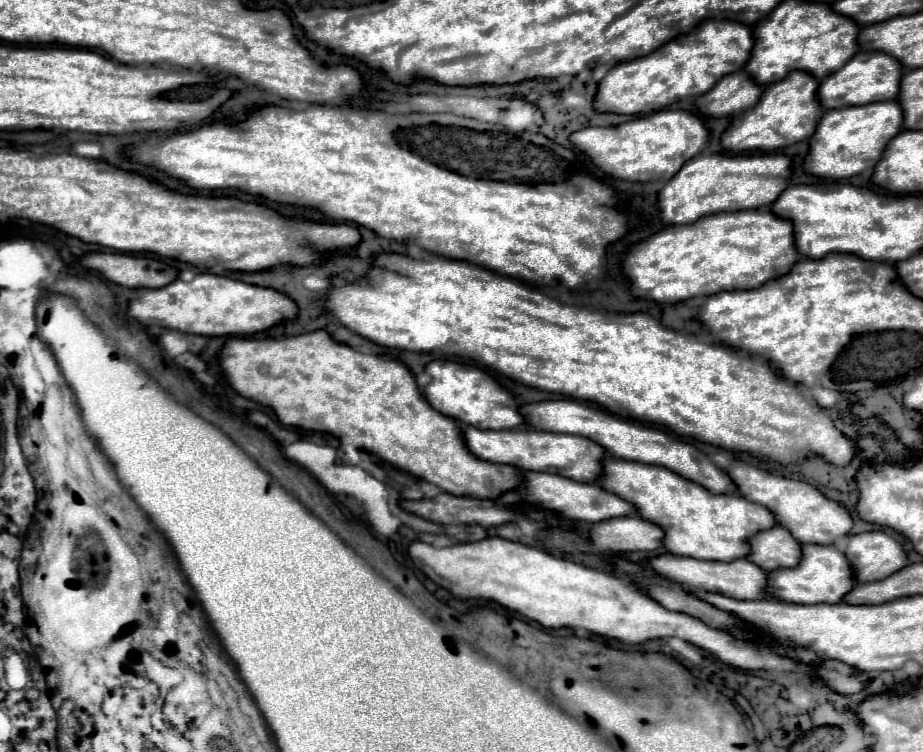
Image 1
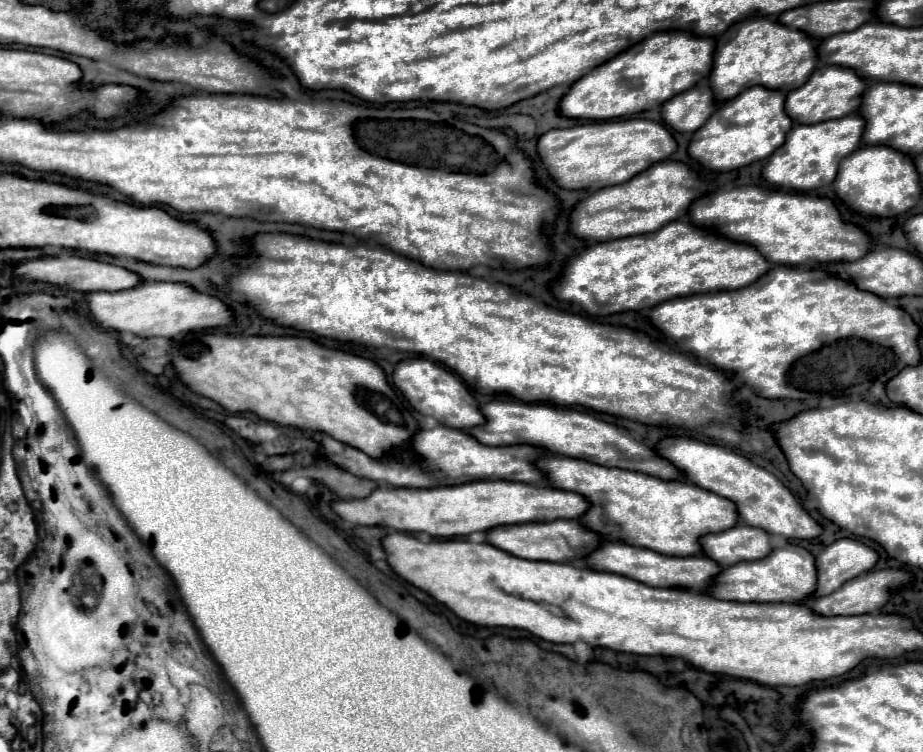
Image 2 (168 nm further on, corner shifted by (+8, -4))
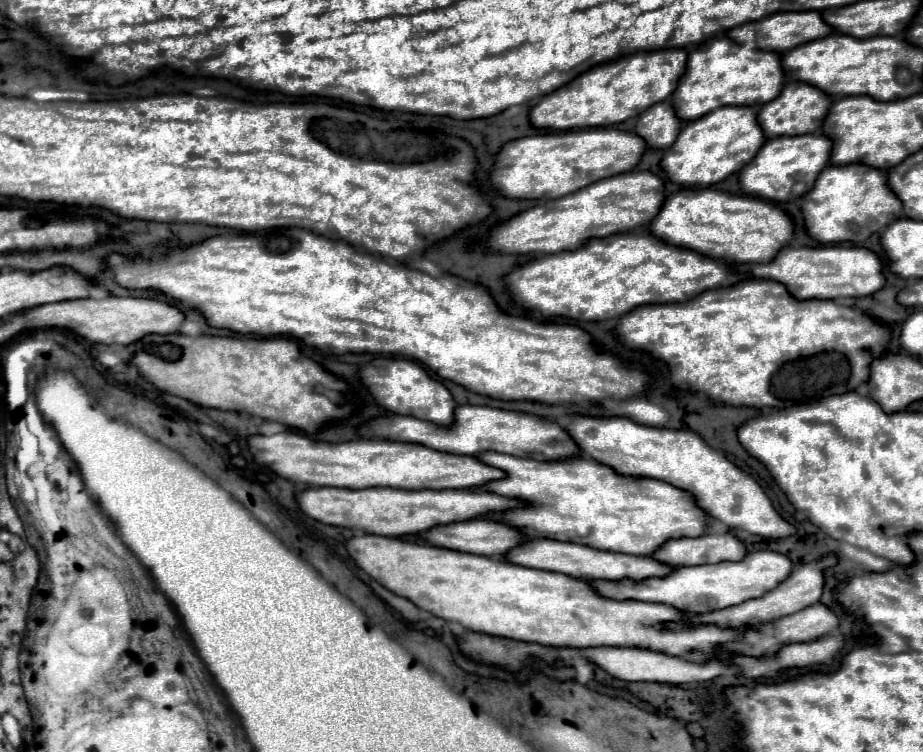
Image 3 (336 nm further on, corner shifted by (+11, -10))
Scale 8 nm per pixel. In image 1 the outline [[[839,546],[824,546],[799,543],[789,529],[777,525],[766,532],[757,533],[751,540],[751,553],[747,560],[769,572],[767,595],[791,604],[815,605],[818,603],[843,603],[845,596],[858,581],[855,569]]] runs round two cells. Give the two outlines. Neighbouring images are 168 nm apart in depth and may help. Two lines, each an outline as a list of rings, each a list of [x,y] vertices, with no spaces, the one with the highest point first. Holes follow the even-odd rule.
[[[780,524],[766,532],[757,533],[751,540],[750,556],[746,557],[767,572],[792,569],[799,565],[802,558],[802,543]]]
[[[802,545],[803,558],[799,565],[792,569],[769,572],[767,595],[776,600],[791,602],[791,604],[843,603],[845,596],[857,587],[858,581],[856,571],[847,560],[844,549],[840,548],[839,551],[838,547],[837,545]]]

